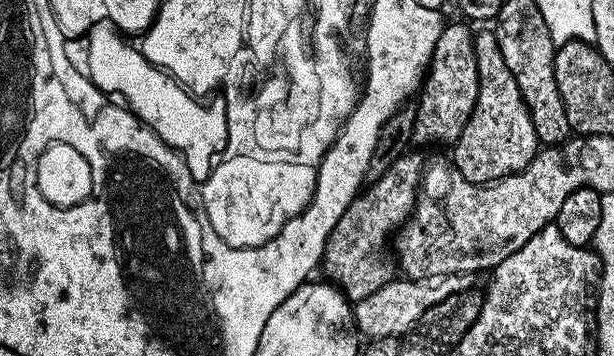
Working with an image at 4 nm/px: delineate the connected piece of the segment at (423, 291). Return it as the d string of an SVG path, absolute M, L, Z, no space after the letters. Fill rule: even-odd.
M453 273L447 277L429 277L423 281L412 281L409 279L395 279L380 287L373 295L368 295L368 299L360 299L353 306L354 324L358 326L359 334L363 338L373 339L376 337L397 337L413 329L414 324L440 299L448 299L448 295L459 293L465 289L473 289L476 285L475 274Z

